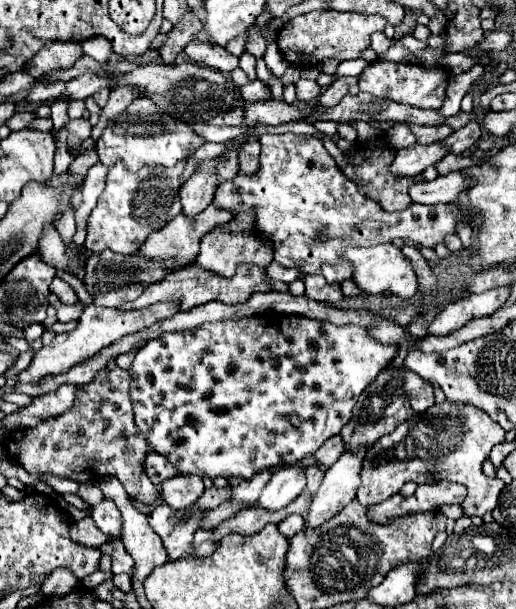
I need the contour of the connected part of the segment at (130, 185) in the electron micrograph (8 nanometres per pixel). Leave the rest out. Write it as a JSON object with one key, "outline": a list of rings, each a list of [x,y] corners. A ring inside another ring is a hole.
{"outline":[[[180,162],[176,168],[142,168],[136,174],[128,172],[124,164],[112,166],[106,178],[106,188],[98,198],[96,208],[88,216],[88,236],[84,246],[88,246],[92,254],[102,250],[112,250],[118,254],[138,252],[152,232],[164,228],[164,224],[168,224],[168,220],[182,210],[178,200],[182,170],[184,162]]]}

